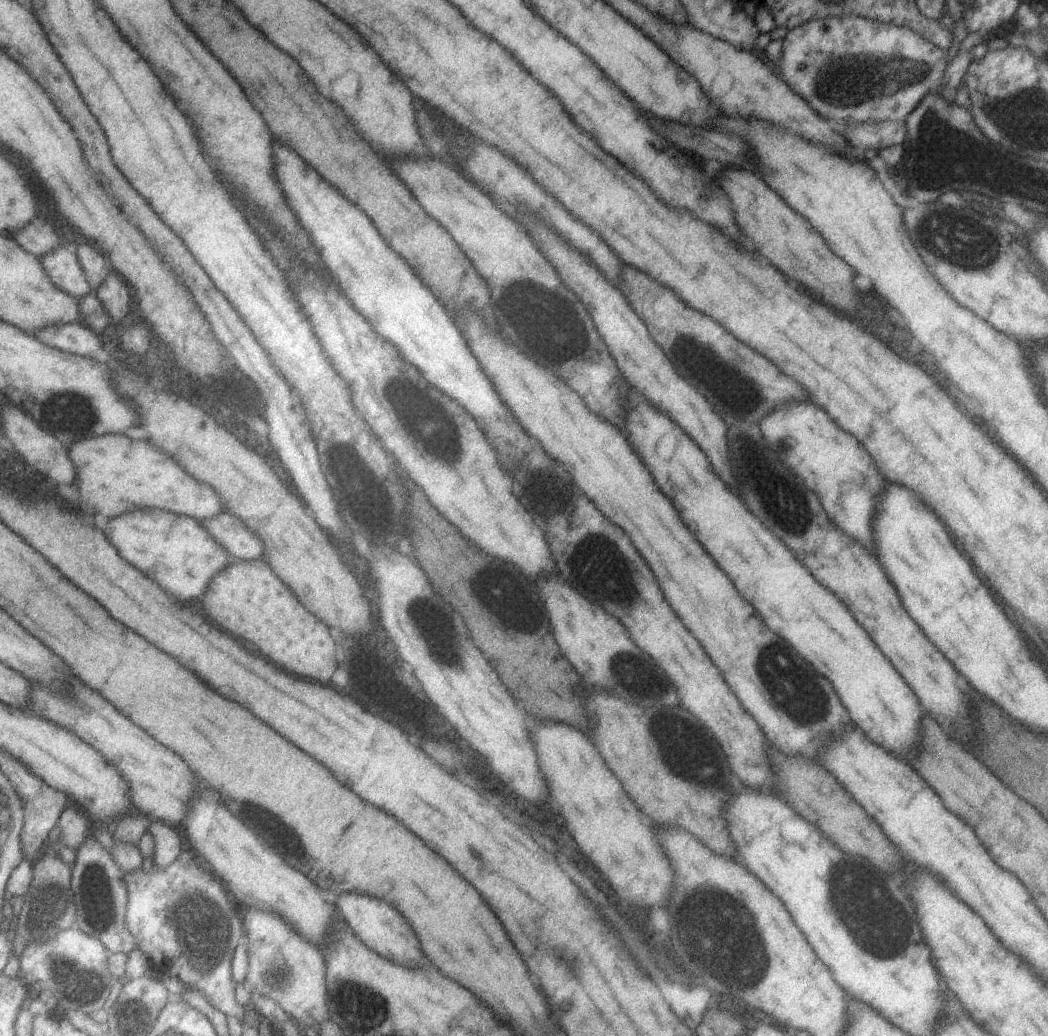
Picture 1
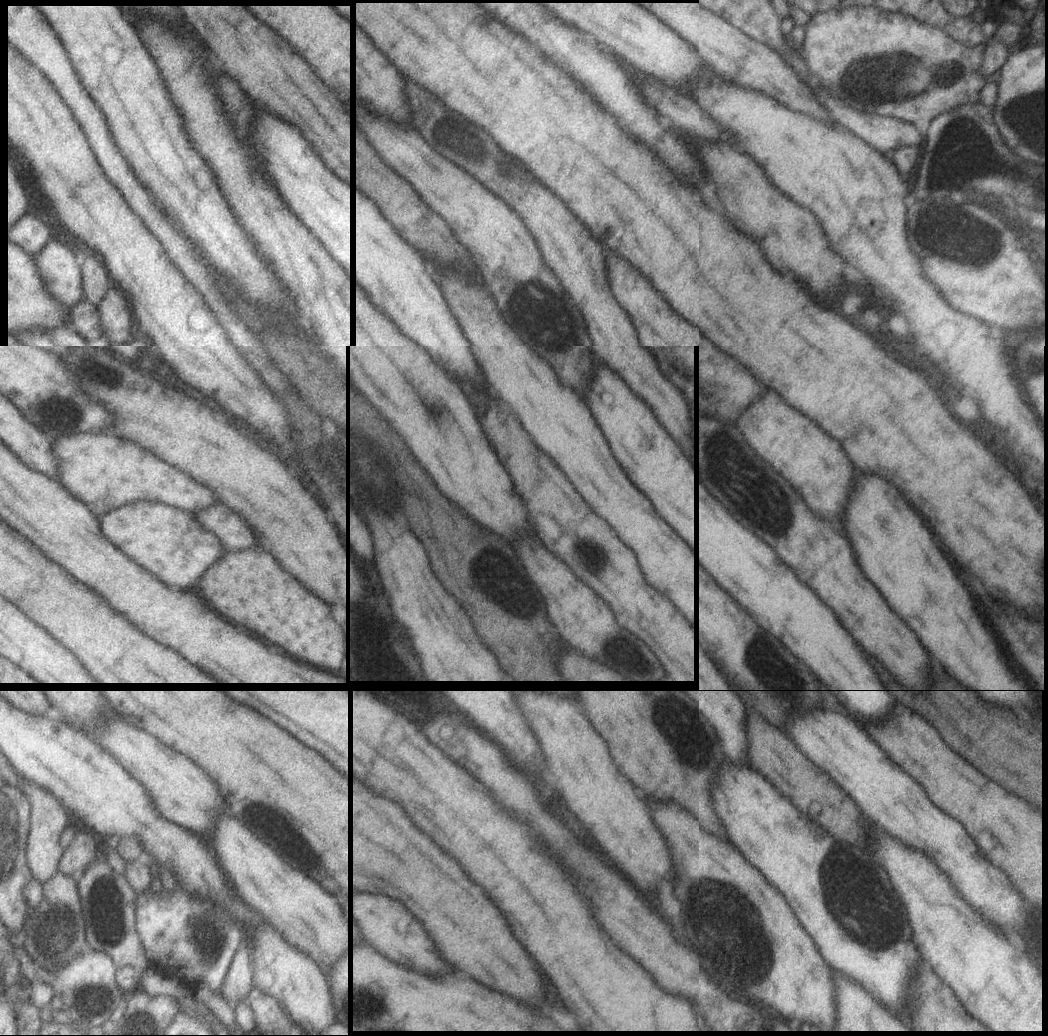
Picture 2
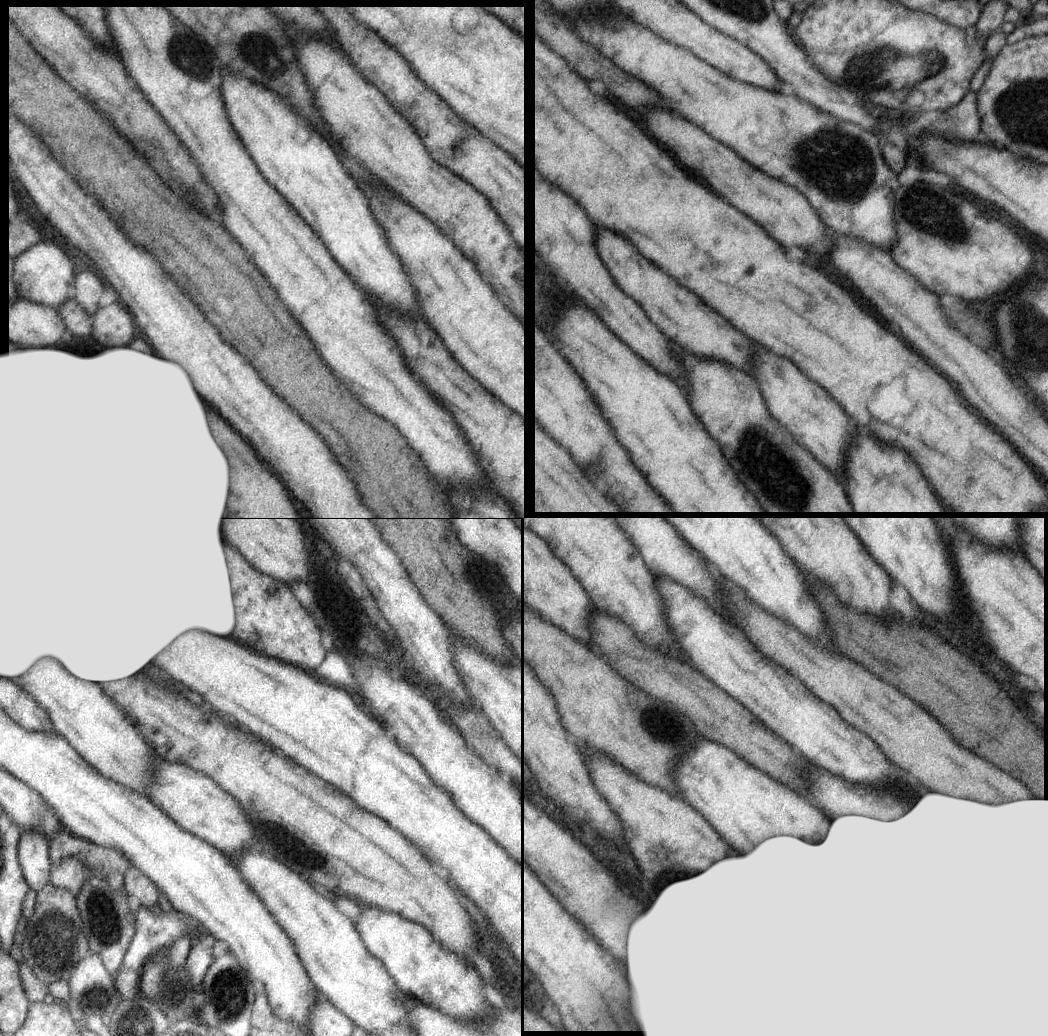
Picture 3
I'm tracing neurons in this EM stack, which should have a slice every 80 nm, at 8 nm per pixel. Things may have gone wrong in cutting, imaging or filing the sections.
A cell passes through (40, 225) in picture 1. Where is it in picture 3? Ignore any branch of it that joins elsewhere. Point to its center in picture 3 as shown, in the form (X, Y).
(19, 236)

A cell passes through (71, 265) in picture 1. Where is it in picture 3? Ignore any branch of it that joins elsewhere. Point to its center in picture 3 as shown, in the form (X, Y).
(44, 274)

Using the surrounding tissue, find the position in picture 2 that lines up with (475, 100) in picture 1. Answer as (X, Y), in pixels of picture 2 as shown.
(482, 93)

